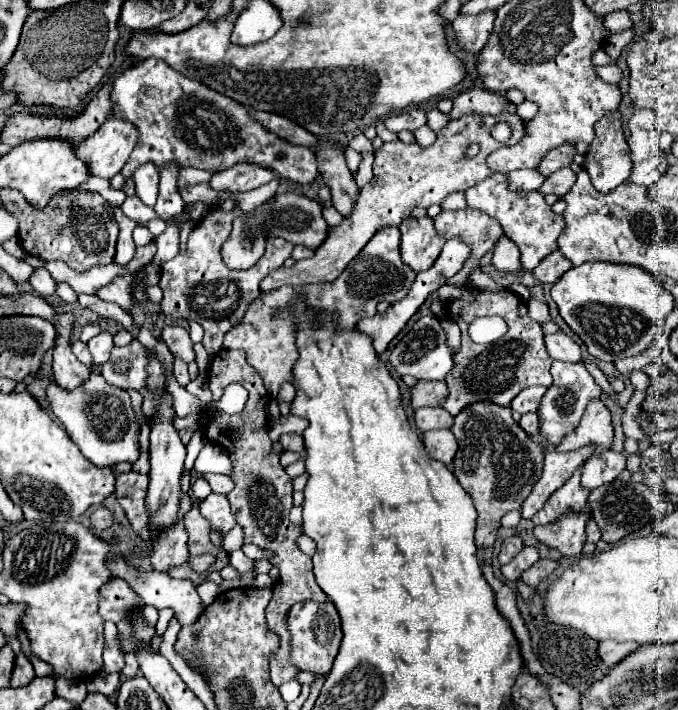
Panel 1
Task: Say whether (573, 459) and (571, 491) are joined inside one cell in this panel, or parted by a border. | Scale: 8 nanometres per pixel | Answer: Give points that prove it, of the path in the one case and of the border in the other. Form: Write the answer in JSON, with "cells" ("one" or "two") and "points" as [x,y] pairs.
{"cells":"two","points":[[531,519],[544,507],[545,501],[548,501],[548,498],[583,465]]}

